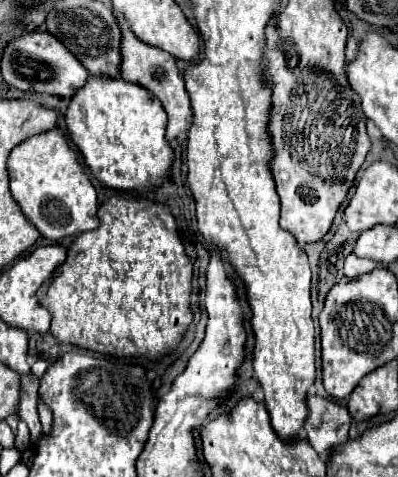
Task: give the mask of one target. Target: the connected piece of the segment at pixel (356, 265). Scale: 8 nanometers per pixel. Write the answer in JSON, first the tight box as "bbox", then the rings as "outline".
{"bbox":[343,254,377,278],"outline":[[[349,254],[345,258],[345,266],[343,266],[343,274],[347,278],[355,278],[355,276],[361,276],[365,272],[371,272],[373,268],[377,268],[377,262],[369,260],[369,258],[359,258],[355,254]]]}

